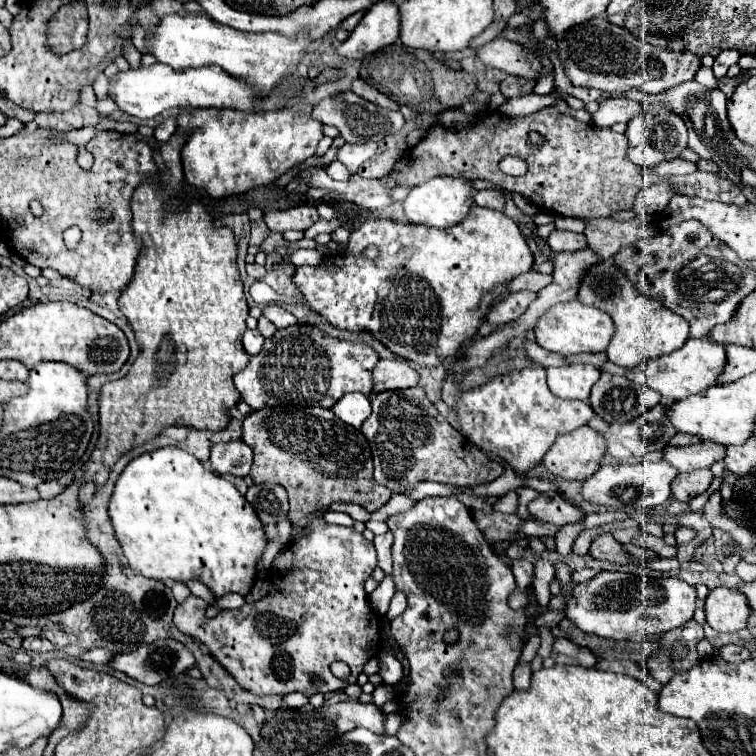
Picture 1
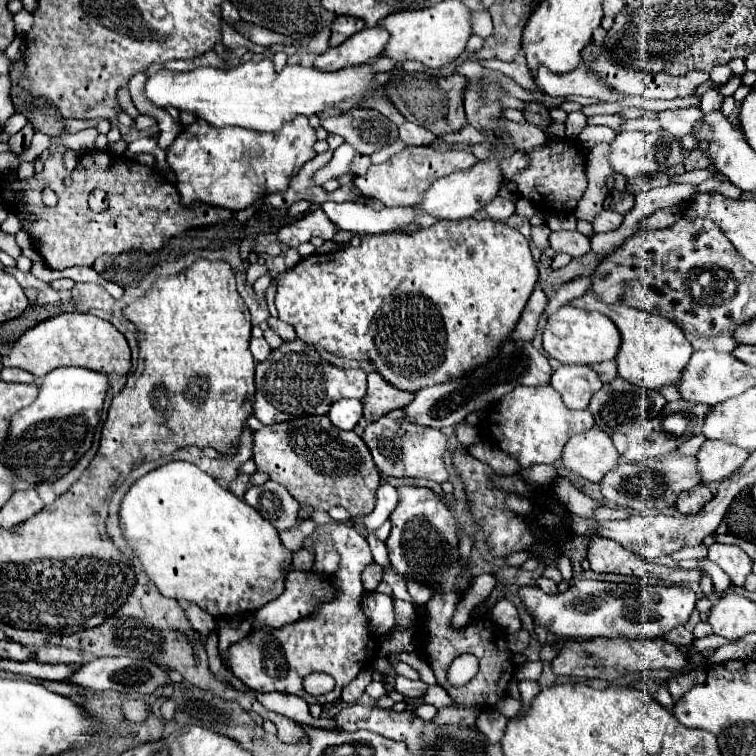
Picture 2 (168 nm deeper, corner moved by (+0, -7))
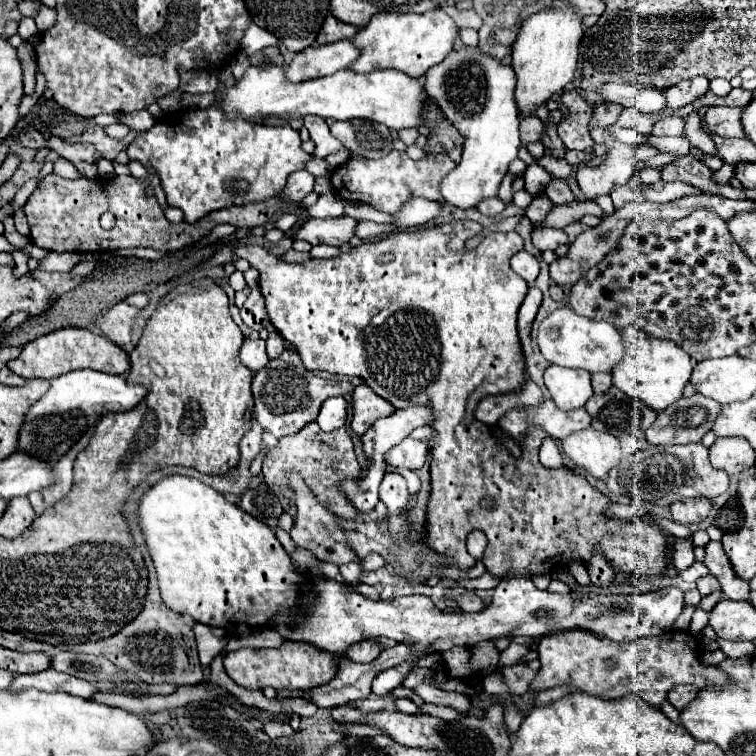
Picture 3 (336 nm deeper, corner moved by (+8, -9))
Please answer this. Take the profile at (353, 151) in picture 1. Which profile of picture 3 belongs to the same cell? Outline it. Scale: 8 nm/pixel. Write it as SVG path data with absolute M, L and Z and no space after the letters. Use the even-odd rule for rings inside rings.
M299 170L289 176L289 182L281 192L281 196L289 198L291 202L301 202L313 190L313 186L315 186L315 176L309 174L307 170Z

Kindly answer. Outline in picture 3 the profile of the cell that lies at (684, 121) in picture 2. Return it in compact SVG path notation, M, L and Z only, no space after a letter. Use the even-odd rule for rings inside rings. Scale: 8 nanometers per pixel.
M713 106L705 112L703 122L707 124L709 134L745 138L745 132L741 130L741 108Z

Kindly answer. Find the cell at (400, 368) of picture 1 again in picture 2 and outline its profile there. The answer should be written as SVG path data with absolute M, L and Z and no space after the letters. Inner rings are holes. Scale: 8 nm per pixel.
M371 372L367 380L369 388L363 398L363 416L367 422L375 422L397 408L405 408L415 396L413 392L401 392L393 388L381 376L377 376L377 372Z

